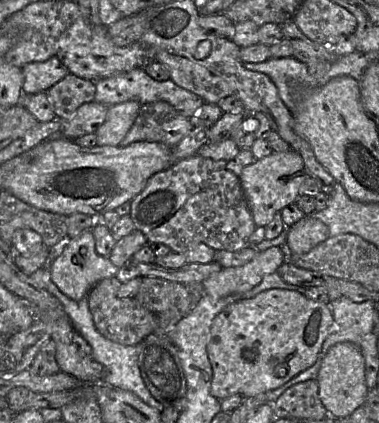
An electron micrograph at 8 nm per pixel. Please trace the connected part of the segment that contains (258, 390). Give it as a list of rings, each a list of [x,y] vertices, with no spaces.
[[[272,288],[226,306],[214,318],[206,345],[213,371],[211,395],[219,400],[234,394],[250,398],[284,385],[316,362],[324,341],[333,331],[330,306],[310,300],[297,291]]]

